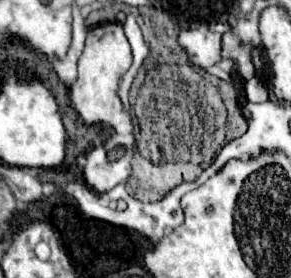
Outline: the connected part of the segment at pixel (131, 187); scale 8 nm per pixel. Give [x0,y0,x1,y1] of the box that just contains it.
[127,152,203,202]

